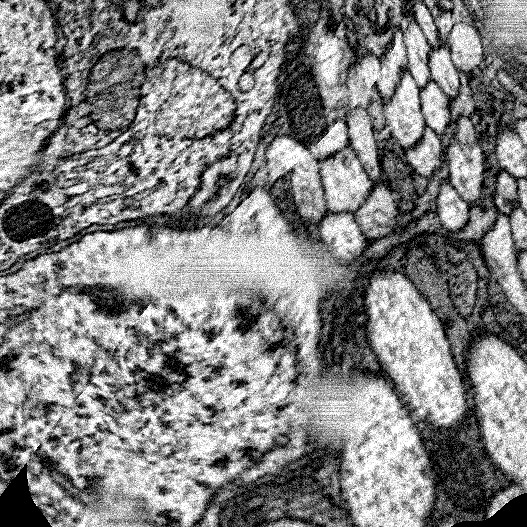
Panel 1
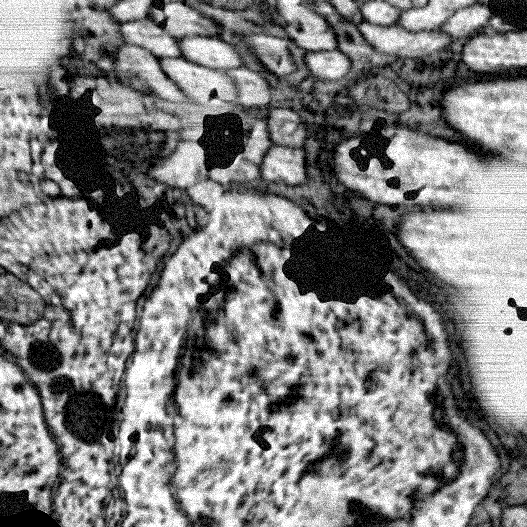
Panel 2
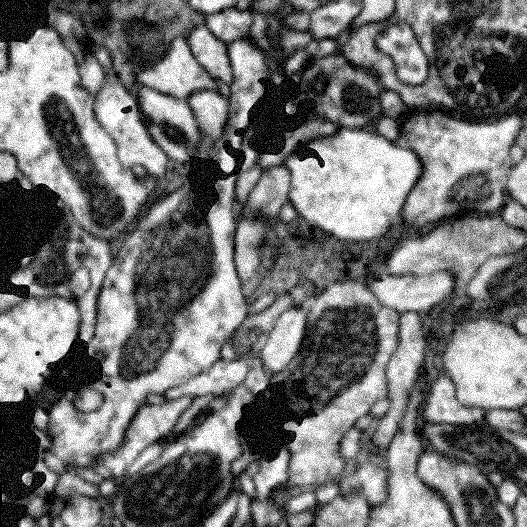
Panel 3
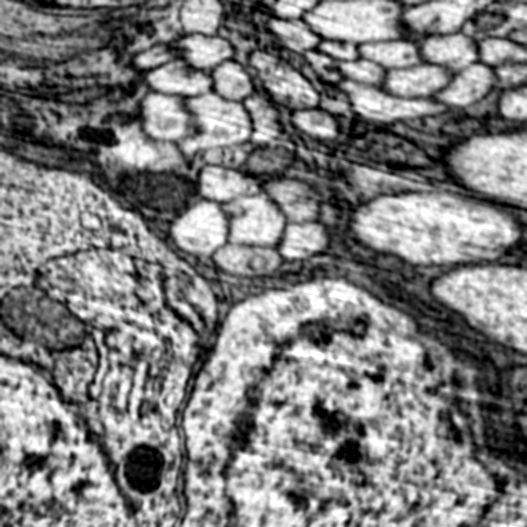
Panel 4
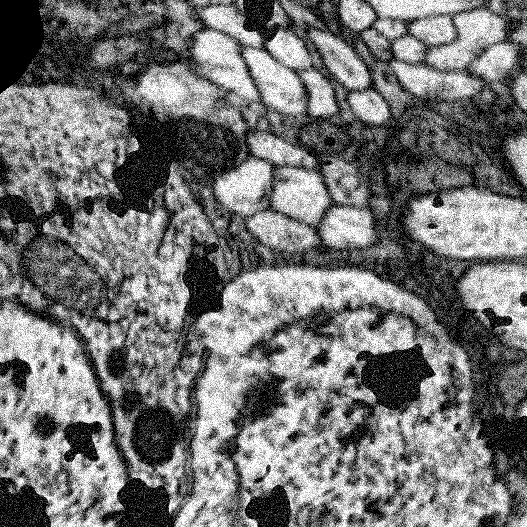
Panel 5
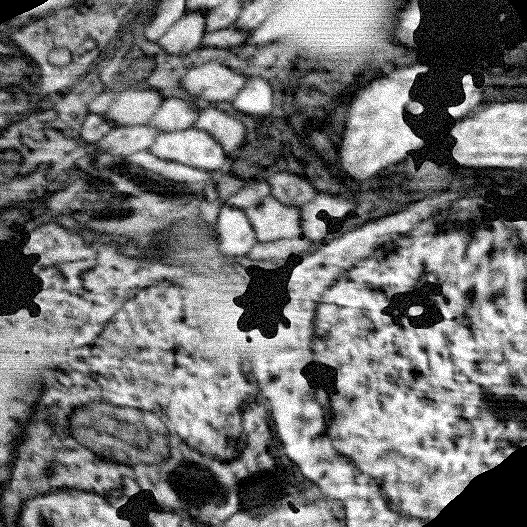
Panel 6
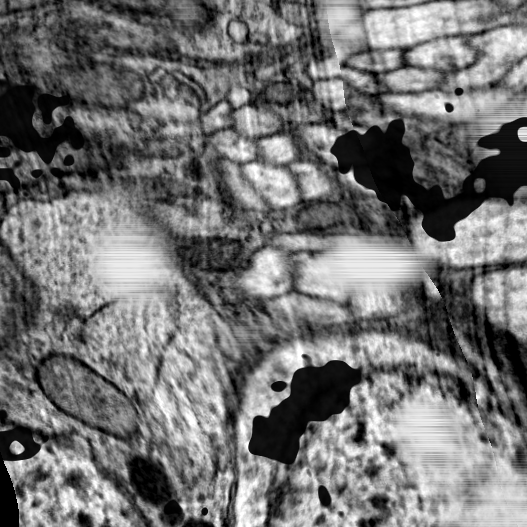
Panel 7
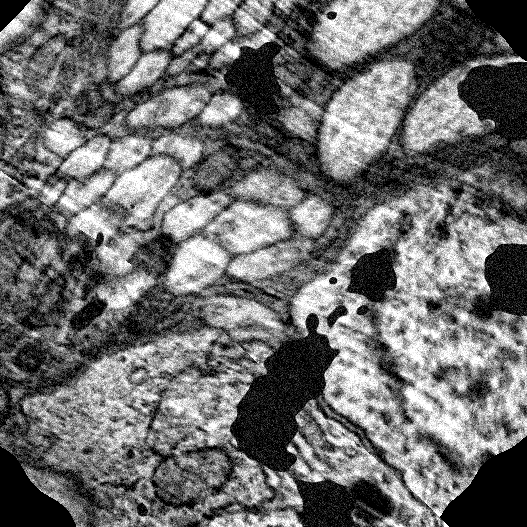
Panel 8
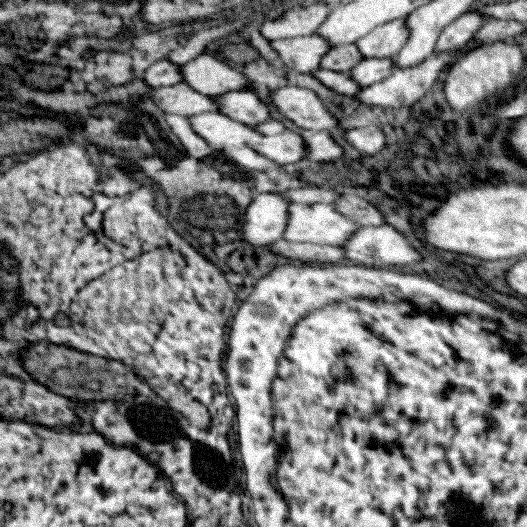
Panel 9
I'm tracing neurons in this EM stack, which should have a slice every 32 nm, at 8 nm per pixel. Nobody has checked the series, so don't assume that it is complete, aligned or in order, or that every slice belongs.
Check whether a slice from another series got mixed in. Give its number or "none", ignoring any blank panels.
3

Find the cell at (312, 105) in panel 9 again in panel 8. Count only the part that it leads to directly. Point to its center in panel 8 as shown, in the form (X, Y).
(174, 108)

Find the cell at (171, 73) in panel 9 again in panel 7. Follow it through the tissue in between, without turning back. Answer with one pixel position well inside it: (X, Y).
(220, 117)

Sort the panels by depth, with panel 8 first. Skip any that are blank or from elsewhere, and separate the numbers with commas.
8, 4, 1, 5, 2, 7, 6, 9

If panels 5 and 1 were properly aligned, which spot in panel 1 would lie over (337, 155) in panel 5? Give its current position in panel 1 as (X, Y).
(396, 201)

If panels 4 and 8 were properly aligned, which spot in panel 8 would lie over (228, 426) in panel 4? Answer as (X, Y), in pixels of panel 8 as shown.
(375, 381)

